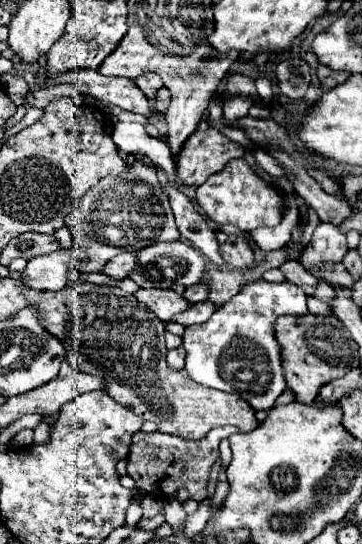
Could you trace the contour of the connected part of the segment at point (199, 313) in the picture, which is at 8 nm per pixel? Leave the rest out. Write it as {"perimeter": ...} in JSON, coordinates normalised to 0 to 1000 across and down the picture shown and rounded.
{"perimeter":[[[561,553],[561,557],[539,557],[528,561],[511,575],[494,575],[489,583],[467,586],[461,594],[500,594],[506,601],[522,601],[533,594],[566,594],[588,575],[594,575],[594,561],[583,553]]]}

